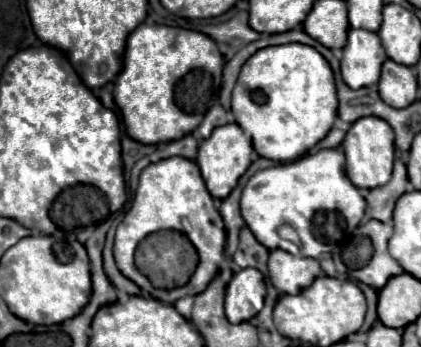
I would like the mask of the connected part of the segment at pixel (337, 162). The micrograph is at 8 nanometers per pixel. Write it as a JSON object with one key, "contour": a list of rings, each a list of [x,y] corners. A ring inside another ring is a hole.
{"contour":[[[341,147],[321,149],[317,153],[307,153],[297,161],[257,171],[249,179],[241,195],[241,215],[247,227],[253,231],[253,235],[257,235],[259,243],[263,243],[269,249],[279,247],[277,241],[281,241],[281,237],[277,235],[277,229],[281,225],[291,225],[301,239],[301,247],[295,245],[295,251],[289,251],[289,253],[305,255],[305,257],[315,257],[315,235],[313,233],[329,235],[329,237],[319,237],[317,241],[335,245],[345,235],[357,229],[359,221],[363,219],[363,213],[365,213],[365,197],[345,175],[345,155]],[[317,211],[333,211],[329,213],[331,231],[323,231],[323,229],[315,231],[317,229],[315,219],[321,221],[321,215],[325,215]]]}

